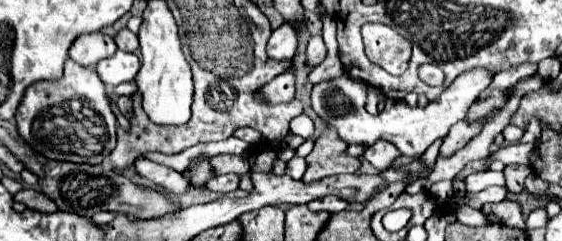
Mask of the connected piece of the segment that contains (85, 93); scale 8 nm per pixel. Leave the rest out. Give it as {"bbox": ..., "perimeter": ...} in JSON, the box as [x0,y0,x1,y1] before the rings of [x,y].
{"bbox":[17,62,117,164],"perimeter":[[[65,62],[61,80],[43,80],[31,84],[17,108],[17,128],[25,142],[51,160],[67,160],[79,164],[101,164],[115,148],[117,120],[111,112],[109,94],[99,80],[95,68]]]}

